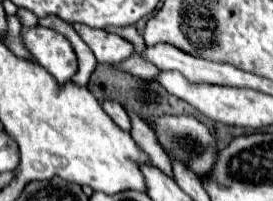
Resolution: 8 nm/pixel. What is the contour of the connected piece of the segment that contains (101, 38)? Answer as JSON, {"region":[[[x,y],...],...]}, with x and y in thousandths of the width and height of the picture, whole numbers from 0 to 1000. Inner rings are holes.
{"region":[[[267,119],[267,139],[297,179],[297,199],[341,249],[341,269],[355,279],[355,308],[429,318],[487,269],[487,229],[429,169],[348,149],[311,119]]]}

